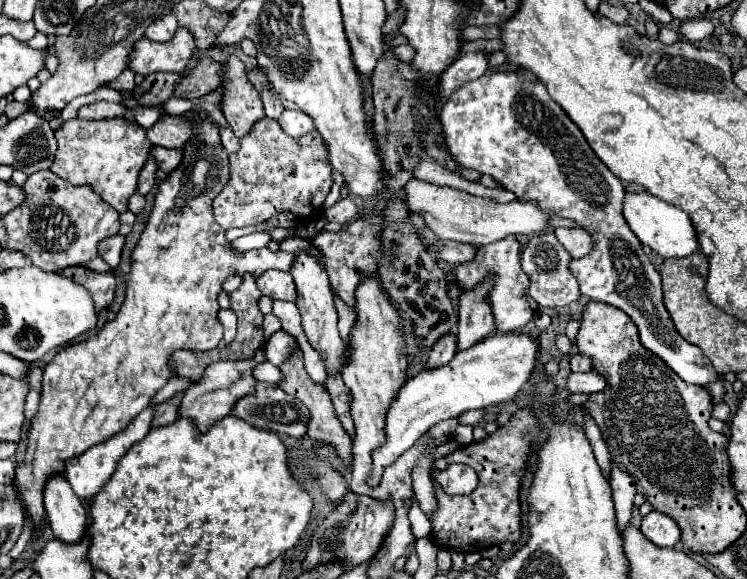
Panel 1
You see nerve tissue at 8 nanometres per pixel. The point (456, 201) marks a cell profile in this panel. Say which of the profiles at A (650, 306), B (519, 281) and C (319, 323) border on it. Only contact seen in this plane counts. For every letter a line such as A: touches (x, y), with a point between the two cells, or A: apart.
A: touches (535, 204)
B: touches (498, 240)
C: apart

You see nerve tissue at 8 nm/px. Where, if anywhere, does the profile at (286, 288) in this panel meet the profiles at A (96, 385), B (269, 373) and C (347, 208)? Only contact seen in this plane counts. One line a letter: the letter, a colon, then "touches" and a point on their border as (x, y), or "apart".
A: touches (272, 269)
B: apart
C: apart

